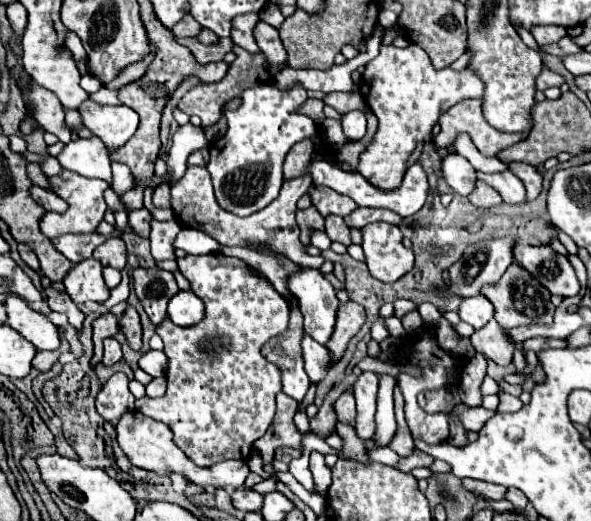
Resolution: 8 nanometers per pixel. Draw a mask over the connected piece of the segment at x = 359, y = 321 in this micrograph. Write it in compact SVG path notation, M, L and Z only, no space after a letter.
M348 301L348 303L340 305L338 317L336 317L336 325L334 325L334 335L330 337L330 343L324 345L330 351L330 361L332 363L338 363L342 359L348 341L364 325L364 319L366 319L364 309L358 303Z

